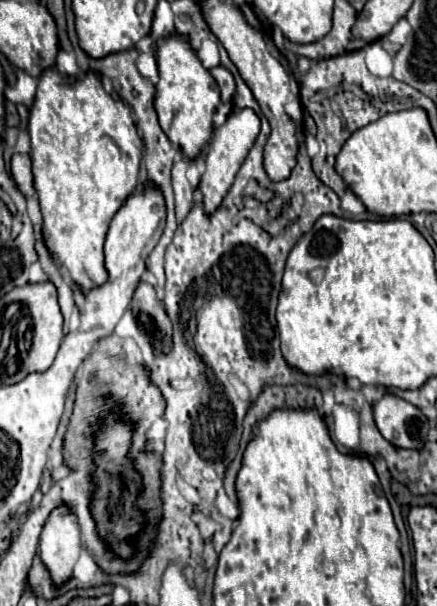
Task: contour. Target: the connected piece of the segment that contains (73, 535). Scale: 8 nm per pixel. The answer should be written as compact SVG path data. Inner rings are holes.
M55 509L41 533L39 557L51 575L53 585L59 589L73 577L73 565L81 553L81 537L77 517L67 509Z

